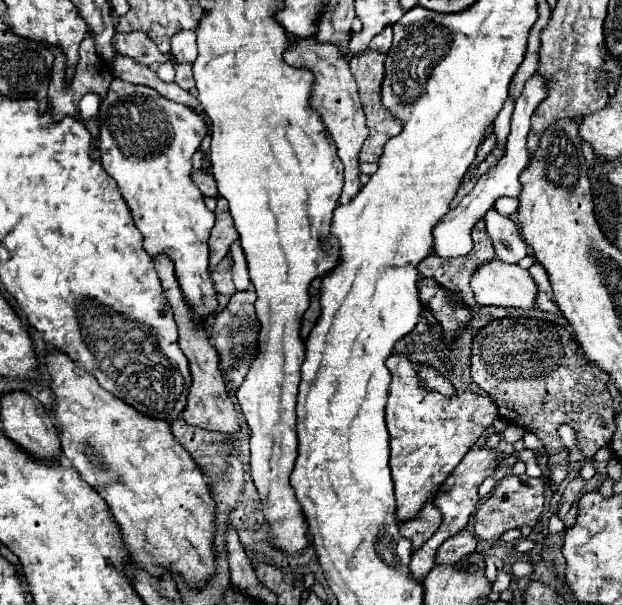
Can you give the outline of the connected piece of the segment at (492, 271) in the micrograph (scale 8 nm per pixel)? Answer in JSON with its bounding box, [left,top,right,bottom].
[470,260,538,308]

